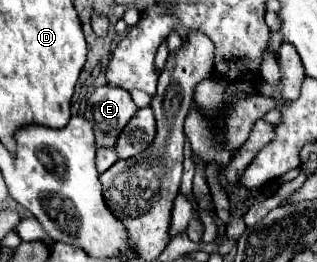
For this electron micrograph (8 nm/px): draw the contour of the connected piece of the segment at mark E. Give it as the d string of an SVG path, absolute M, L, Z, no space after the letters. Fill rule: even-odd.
M111 84L97 88L83 112L83 116L93 126L97 148L113 148L121 130L127 126L137 110L139 108L135 106L127 90Z

